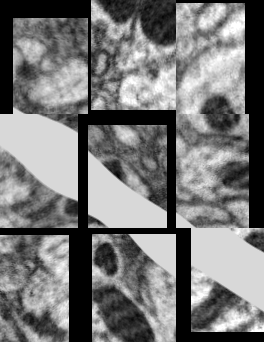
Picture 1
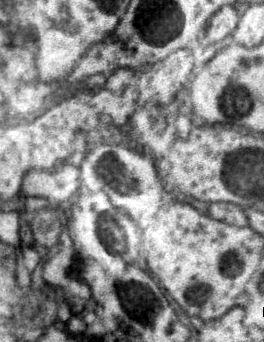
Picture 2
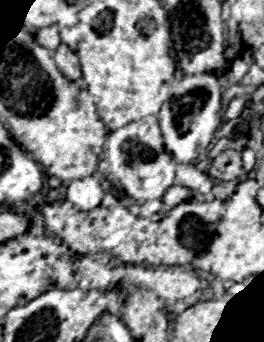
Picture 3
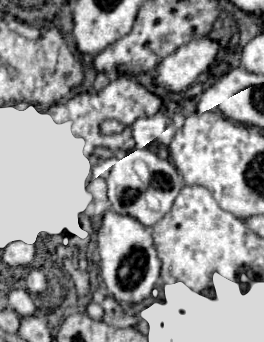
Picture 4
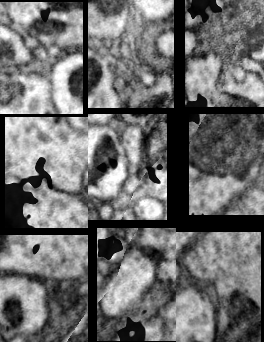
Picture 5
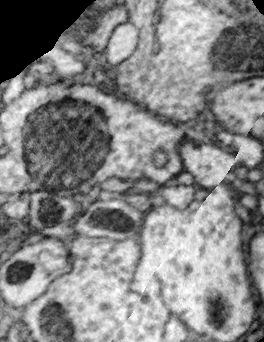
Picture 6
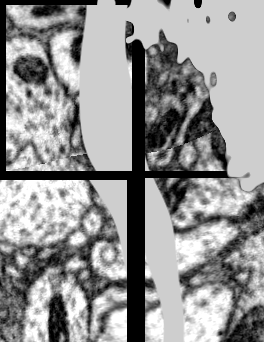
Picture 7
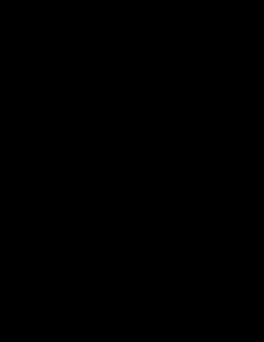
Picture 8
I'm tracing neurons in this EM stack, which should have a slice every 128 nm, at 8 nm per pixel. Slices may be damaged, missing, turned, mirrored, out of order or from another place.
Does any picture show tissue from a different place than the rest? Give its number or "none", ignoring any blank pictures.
none

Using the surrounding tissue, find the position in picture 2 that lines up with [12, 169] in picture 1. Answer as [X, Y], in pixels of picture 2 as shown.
[40, 121]

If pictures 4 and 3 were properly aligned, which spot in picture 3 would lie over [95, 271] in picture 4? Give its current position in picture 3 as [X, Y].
[230, 111]

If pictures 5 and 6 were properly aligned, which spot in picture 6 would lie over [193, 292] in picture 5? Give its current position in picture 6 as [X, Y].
[220, 106]

